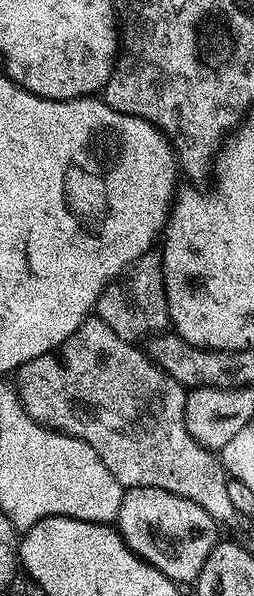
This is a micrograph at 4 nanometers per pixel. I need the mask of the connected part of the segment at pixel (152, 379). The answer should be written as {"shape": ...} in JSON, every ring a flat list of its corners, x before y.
{"shape":[[92,315,83,321,81,327,77,327,77,331,73,331,73,335,69,335,69,339,65,339,65,343,60,345,54,353,46,353,22,365,17,371,18,377,17,392,27,414,47,429,55,429,58,433,68,433,70,437,76,437,85,443,89,443,89,447,93,447,93,451,97,451,97,455,101,455,101,459,105,463,105,467,109,467,113,479,117,479,127,489,132,489,138,485,141,487,157,487,161,491,169,491,173,495,193,499,193,503,197,503,201,507,205,507,205,511,209,511,209,515,216,523,236,520,237,514,233,502,229,499,229,487,227,486,229,474,224,469,222,460,212,450,201,447,201,443,197,443,197,439,193,439,193,435,189,435,189,431,185,427,185,399,188,390,184,389,181,383,172,379,168,373,164,373,159,366,153,364,151,358,142,348,118,337,98,315]]}

